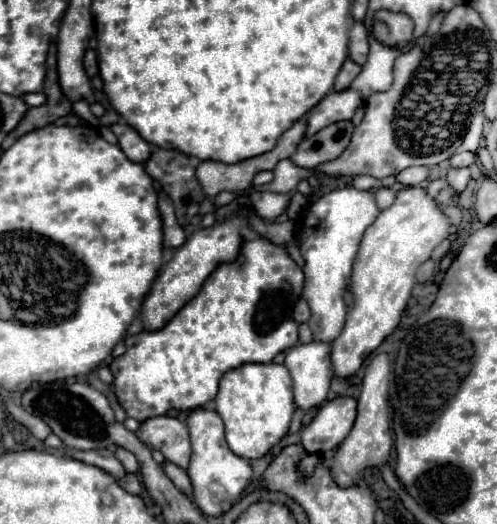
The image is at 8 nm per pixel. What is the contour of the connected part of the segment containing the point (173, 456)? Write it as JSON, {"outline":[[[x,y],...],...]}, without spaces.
{"outline":[[[171,416],[149,418],[137,430],[137,436],[149,448],[157,448],[163,452],[165,460],[187,468],[191,458],[191,442],[185,422]]]}

